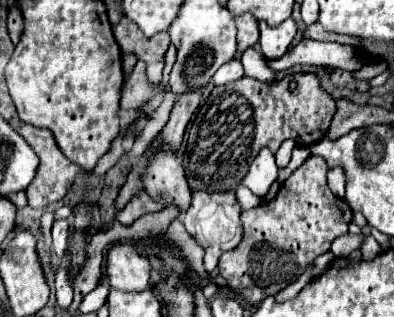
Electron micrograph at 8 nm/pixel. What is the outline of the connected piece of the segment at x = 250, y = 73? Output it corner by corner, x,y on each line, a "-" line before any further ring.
251,47
247,49
243,55
241,55
241,63
245,67
245,75
247,77
253,77
253,79
259,79
259,81
275,81
275,71
269,69
269,65
265,63
263,55

